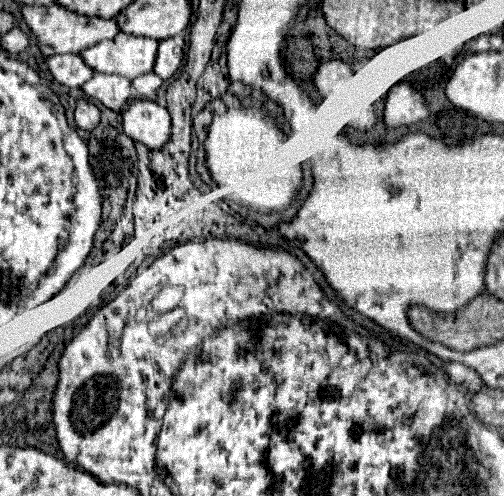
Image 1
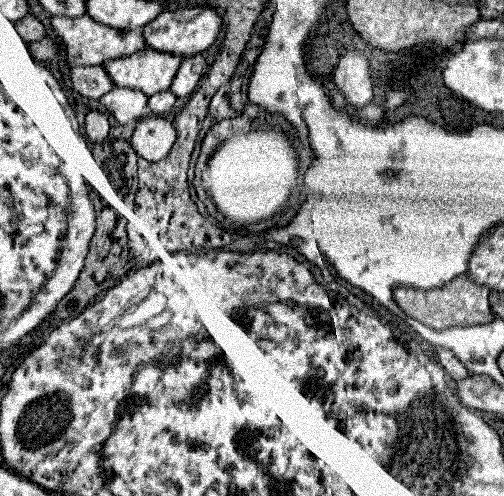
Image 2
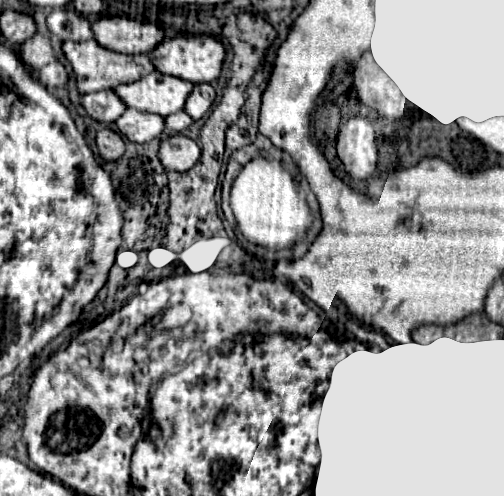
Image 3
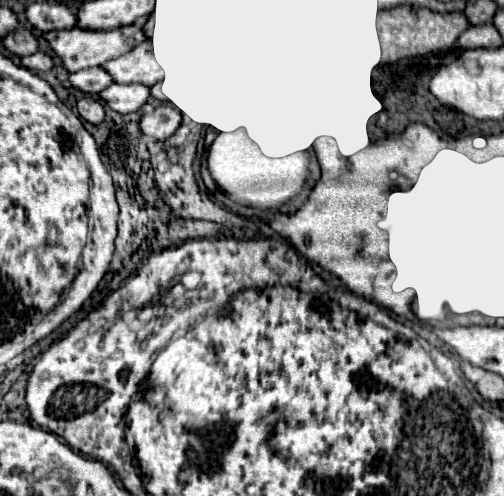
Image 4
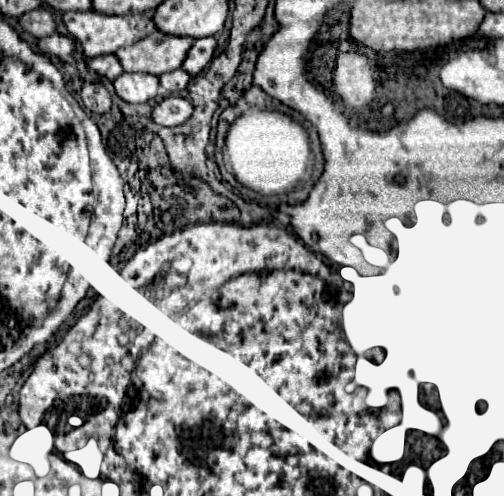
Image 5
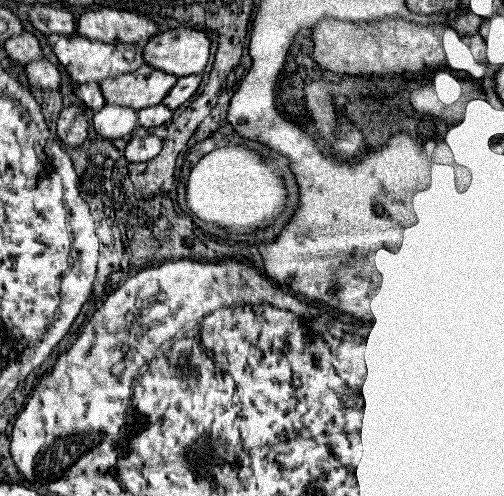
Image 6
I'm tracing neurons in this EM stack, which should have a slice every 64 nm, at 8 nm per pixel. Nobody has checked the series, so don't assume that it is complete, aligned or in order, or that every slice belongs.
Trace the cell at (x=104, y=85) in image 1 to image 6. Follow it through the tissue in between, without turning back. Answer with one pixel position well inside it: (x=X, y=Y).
(x=113, y=122)

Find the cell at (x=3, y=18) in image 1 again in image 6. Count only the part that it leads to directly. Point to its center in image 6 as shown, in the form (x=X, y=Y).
(x=27, y=47)

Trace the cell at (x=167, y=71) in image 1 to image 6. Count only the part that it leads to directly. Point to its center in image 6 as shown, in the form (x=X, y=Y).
(x=185, y=88)

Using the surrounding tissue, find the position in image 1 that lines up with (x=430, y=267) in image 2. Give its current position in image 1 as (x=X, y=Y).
(x=449, y=287)

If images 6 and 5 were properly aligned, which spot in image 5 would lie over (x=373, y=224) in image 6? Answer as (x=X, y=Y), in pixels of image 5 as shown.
(x=396, y=197)

